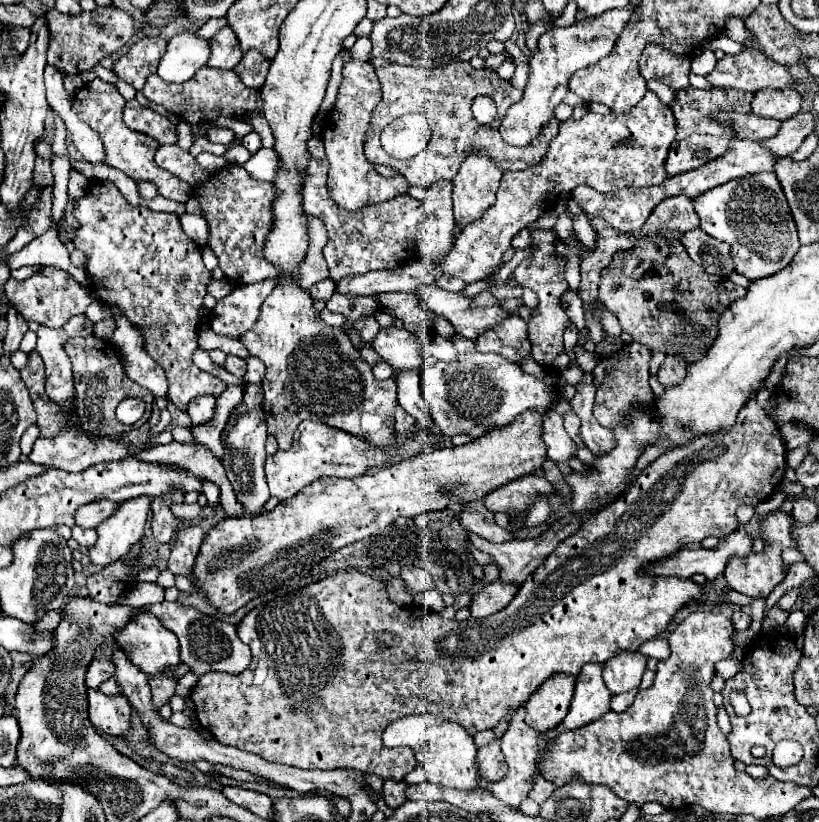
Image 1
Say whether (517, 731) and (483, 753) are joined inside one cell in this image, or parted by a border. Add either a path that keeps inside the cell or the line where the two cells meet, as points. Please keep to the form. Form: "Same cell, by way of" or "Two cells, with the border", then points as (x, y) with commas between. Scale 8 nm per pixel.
Two cells, with the border (484, 782), (495, 782), (501, 780), (507, 774), (508, 767), (505, 763), (504, 755), (502, 754), (501, 738)

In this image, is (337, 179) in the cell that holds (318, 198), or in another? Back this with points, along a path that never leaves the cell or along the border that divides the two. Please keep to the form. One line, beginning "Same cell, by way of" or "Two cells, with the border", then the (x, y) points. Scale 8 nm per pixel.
Two cells, with the border (323, 143), (329, 162), (327, 189), (330, 193), (330, 198), (337, 205), (340, 205), (340, 208), (350, 212), (360, 211), (366, 207)

